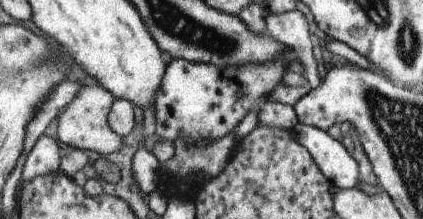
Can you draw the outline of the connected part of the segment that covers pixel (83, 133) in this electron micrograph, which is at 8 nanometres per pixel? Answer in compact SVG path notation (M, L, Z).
M82 85L76 96L66 105L57 119L57 138L60 142L72 146L73 149L93 150L105 156L118 150L121 138L110 130L107 123L107 112L113 96L100 85Z

